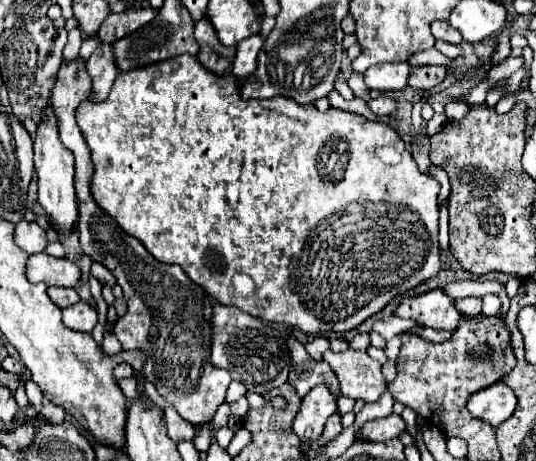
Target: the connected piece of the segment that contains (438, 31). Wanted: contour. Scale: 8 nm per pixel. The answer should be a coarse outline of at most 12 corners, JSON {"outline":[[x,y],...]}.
{"outline":[[434,21],[430,25],[434,39],[458,45],[456,33],[448,21]]}

